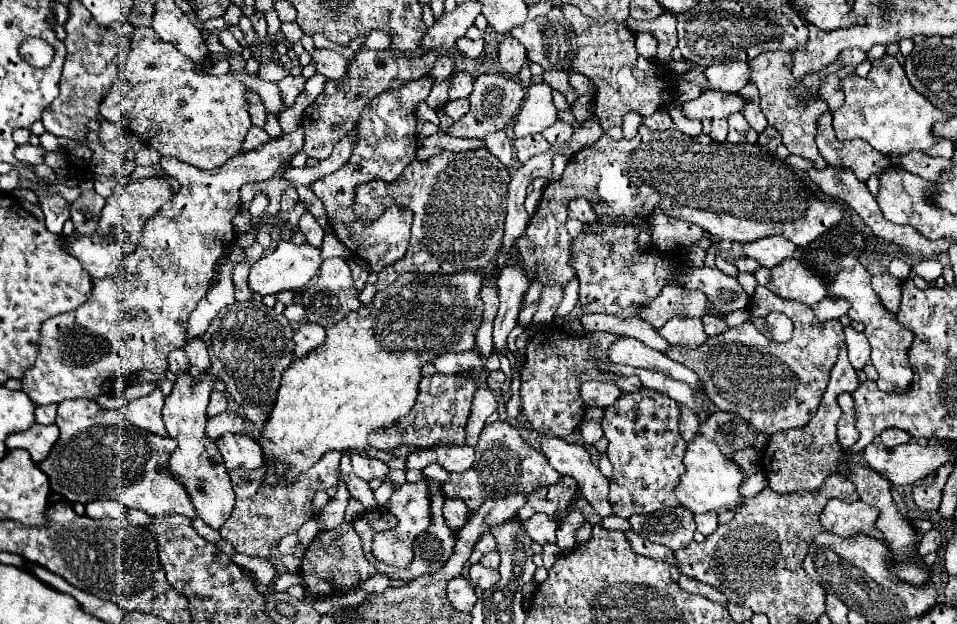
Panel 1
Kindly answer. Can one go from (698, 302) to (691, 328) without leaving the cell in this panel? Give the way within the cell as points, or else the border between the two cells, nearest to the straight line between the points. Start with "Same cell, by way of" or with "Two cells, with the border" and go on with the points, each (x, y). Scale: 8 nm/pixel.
Two cells, with the border (659, 330), (670, 319), (672, 319), (672, 317), (680, 316), (702, 319)

